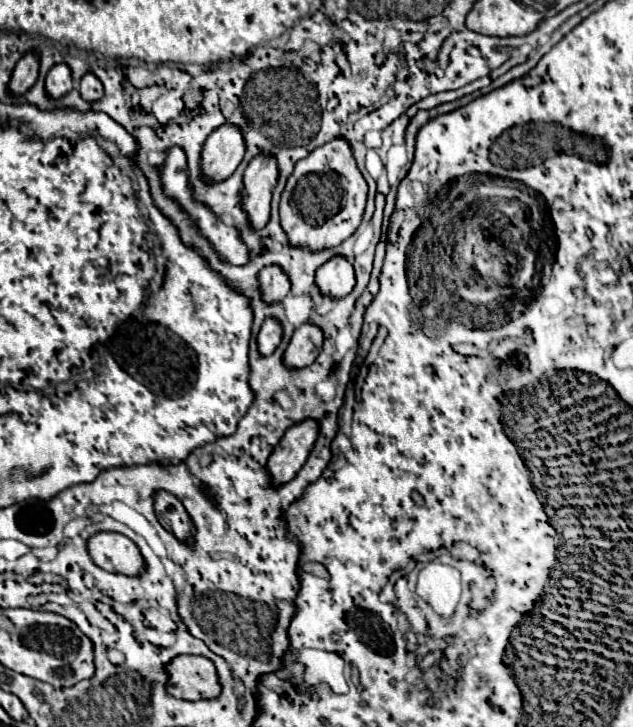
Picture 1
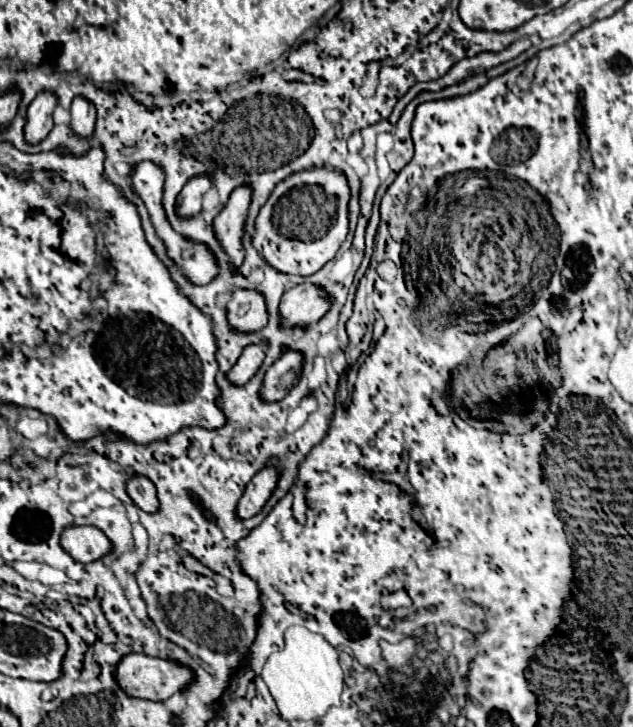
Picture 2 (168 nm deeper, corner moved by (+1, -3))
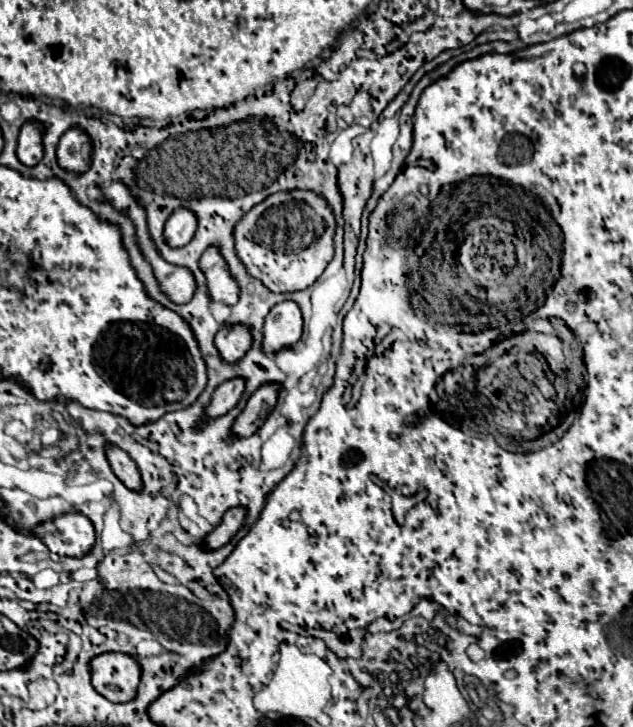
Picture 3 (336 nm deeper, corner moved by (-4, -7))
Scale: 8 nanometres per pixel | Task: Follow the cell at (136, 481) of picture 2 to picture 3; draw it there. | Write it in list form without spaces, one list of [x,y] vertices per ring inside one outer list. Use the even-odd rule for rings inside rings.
[[[107,446],[107,458],[109,458],[109,464],[111,464],[115,476],[129,490],[139,490],[139,486],[143,486],[143,482],[139,482],[139,468],[135,466],[135,462],[131,462],[127,452],[123,452],[117,446]]]

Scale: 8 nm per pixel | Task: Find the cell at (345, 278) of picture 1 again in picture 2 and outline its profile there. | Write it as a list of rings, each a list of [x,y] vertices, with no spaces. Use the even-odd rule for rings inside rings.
[[[298,284],[286,290],[280,298],[280,326],[282,328],[308,328],[316,324],[326,310],[330,308],[328,296],[312,286],[312,284]]]

